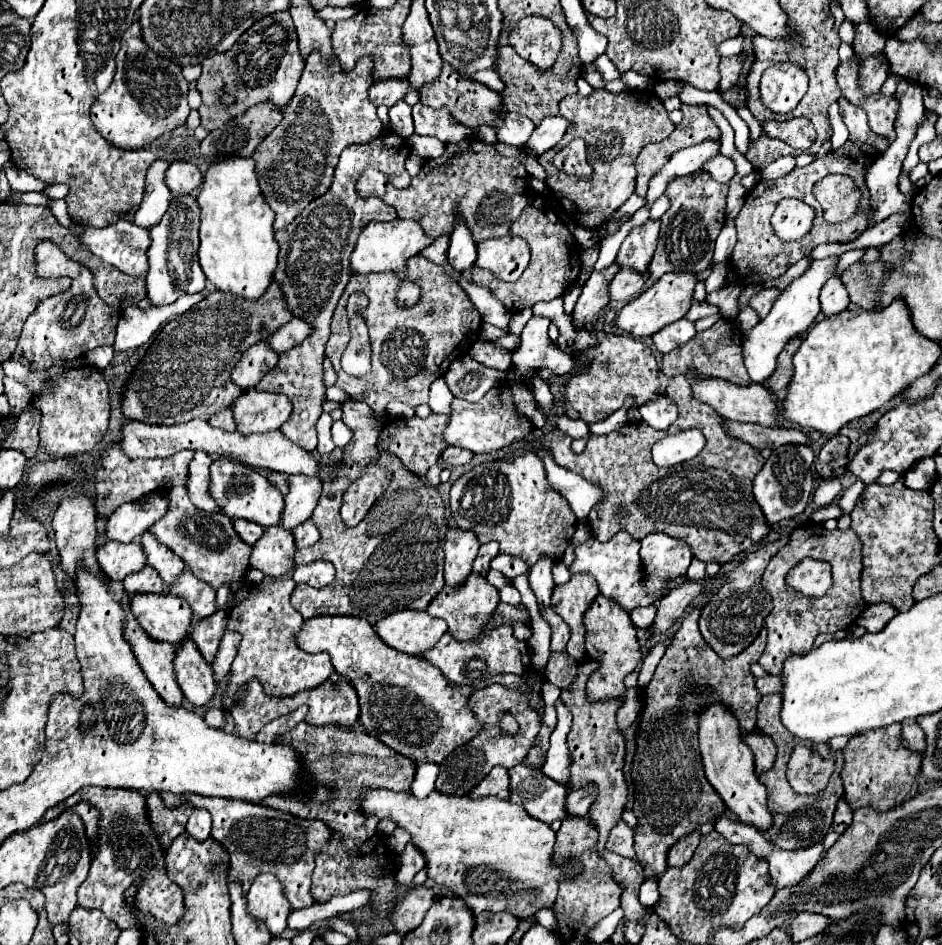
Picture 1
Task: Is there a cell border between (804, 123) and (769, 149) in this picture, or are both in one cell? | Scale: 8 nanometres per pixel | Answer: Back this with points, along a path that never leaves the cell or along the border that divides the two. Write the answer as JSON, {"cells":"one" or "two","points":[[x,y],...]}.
{"cells":"two","points":[[764,131],[766,131],[766,134],[768,134],[770,138],[780,139],[782,142],[788,143],[792,148],[803,151]]}

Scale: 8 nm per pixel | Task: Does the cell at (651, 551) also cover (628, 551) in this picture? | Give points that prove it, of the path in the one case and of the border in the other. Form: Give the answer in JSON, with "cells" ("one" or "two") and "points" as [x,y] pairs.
{"cells":"two","points":[[640,541],[641,548],[639,551],[639,555],[640,560],[642,561],[643,570],[642,585],[646,589],[646,592],[657,593],[659,595]]}

